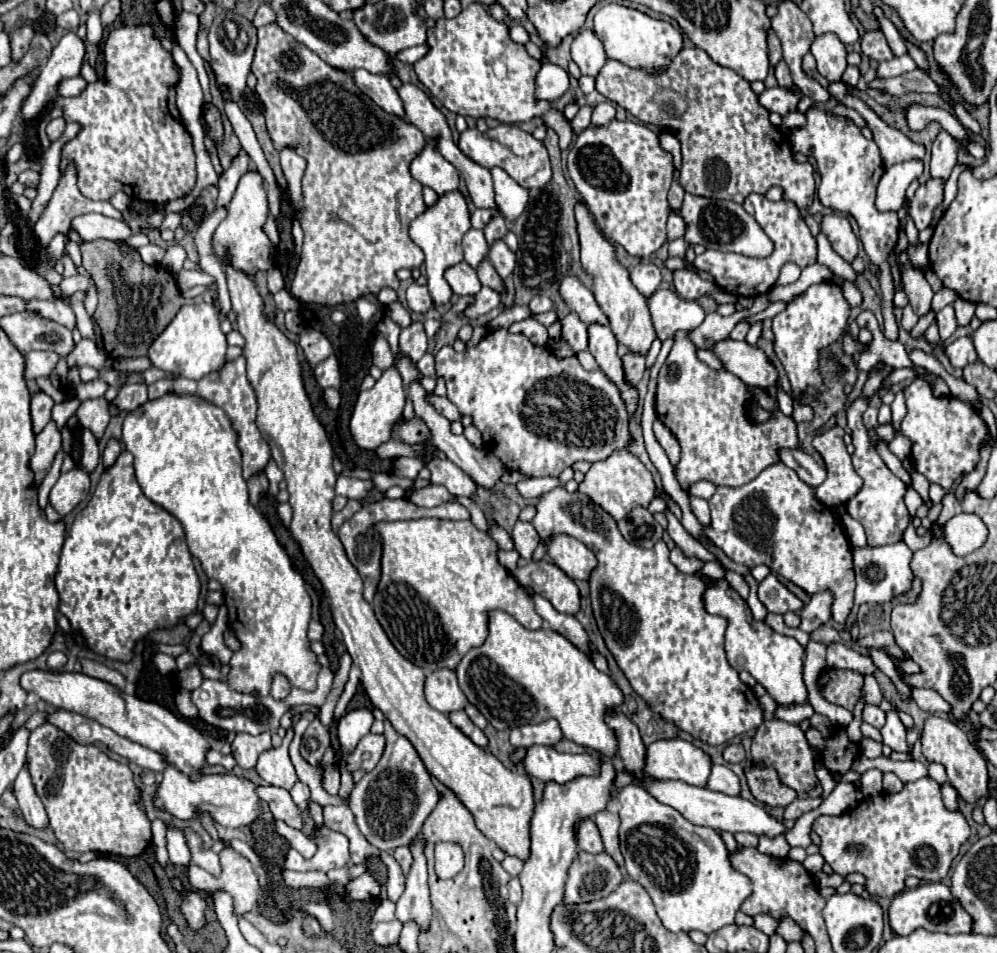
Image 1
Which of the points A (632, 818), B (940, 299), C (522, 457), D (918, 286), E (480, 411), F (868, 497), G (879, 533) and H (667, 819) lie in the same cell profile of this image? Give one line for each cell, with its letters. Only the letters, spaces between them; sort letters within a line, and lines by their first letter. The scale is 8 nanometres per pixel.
A H
B
C E
D
F G

